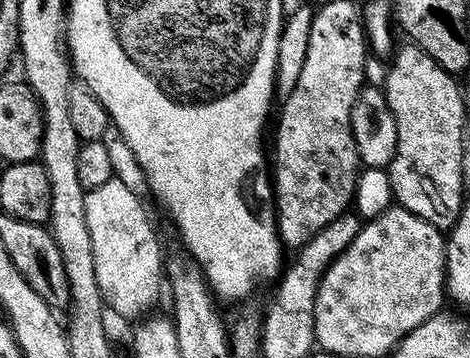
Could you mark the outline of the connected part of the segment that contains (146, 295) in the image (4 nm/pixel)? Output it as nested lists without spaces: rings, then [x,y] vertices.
[[[119,179],[85,190],[84,211],[92,243],[92,263],[103,302],[122,317],[138,317],[154,305],[164,287],[162,245],[142,201]]]

